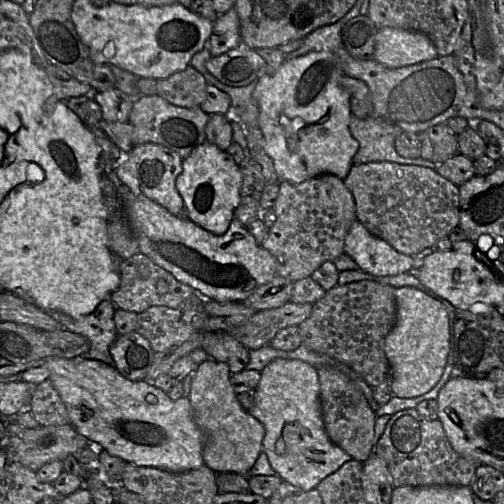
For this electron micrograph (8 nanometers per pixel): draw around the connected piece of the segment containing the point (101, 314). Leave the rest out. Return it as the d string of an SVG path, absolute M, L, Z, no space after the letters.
M107 299L91 312L83 314L80 322L62 312L53 311L49 314L58 320L64 329L88 339L90 349L86 354L81 355L82 357L113 365L110 347L119 335L114 322L116 310L113 302Z

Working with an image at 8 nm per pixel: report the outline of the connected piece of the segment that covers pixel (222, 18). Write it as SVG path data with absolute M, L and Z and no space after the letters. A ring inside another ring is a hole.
M233 8L213 20L213 28L207 40L206 49L214 57L240 45L242 45L240 23Z

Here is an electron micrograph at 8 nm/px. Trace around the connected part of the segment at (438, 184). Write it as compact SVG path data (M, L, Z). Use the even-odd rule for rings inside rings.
M376 161L353 164L343 180L355 201L356 220L400 253L415 256L459 227L459 186L433 169Z

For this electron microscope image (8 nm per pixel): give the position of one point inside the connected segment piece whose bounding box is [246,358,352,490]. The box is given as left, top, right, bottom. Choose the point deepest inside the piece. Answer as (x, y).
(287, 402)

